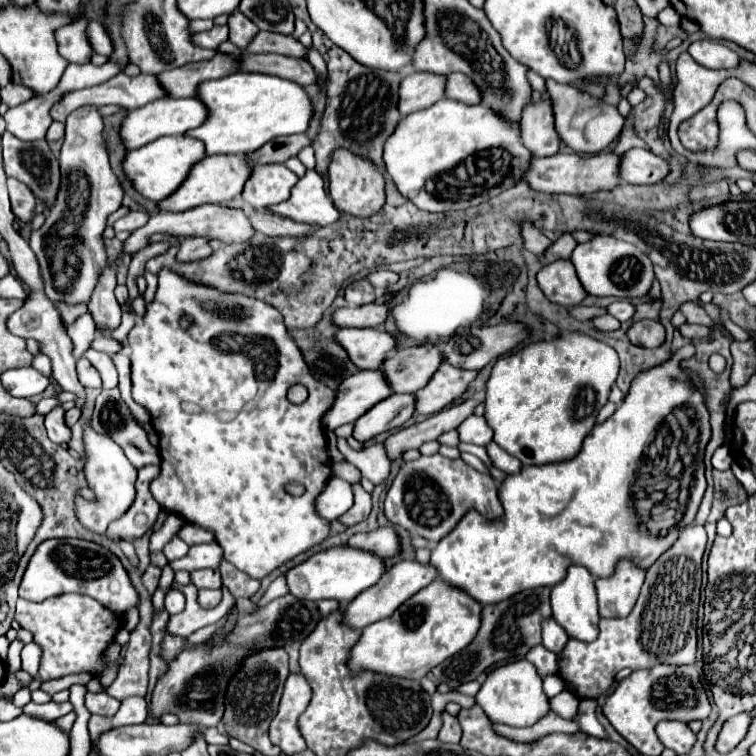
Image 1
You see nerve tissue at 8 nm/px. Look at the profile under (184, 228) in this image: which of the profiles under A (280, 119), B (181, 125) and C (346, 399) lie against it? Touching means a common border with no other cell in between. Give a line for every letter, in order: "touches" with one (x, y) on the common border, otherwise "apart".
A: apart
B: apart
C: apart

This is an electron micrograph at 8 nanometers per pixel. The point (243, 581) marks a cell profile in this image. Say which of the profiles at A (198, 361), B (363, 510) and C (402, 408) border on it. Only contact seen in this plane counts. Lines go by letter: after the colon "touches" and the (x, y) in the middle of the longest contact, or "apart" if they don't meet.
A: touches (240, 570)
B: apart
C: apart

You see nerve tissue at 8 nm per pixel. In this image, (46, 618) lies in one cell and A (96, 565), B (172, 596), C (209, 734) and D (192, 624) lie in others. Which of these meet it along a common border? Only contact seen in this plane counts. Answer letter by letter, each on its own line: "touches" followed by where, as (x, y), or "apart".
A: touches (78, 593)
B: apart
C: apart
D: apart

